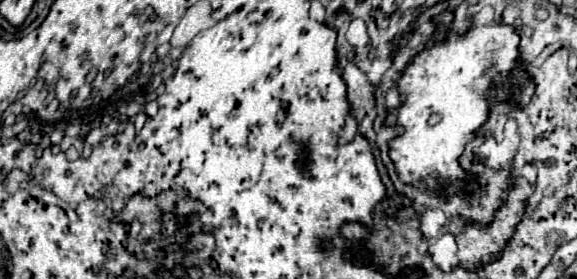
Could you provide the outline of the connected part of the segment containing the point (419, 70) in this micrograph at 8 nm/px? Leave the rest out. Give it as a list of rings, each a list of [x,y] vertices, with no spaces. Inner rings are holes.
[[[473,26],[471,32],[467,36],[449,36],[447,42],[435,42],[431,48],[427,48],[423,54],[415,56],[415,62],[407,68],[407,72],[403,74],[403,78],[399,80],[399,98],[401,98],[401,106],[397,110],[393,110],[387,118],[389,126],[401,124],[405,128],[405,132],[389,142],[389,156],[397,166],[399,178],[407,184],[417,184],[421,180],[457,180],[463,178],[463,170],[457,164],[457,158],[463,150],[463,146],[473,138],[473,132],[487,120],[489,108],[487,108],[487,100],[485,100],[485,90],[491,84],[499,84],[505,78],[515,76],[519,82],[525,84],[519,102],[525,104],[531,94],[533,94],[533,84],[529,84],[525,80],[525,74],[511,74],[511,70],[515,68],[515,58],[517,58],[517,46],[519,46],[519,36],[515,34],[515,30],[511,26]],[[439,112],[443,116],[441,124],[437,126],[429,126],[427,118]]]

